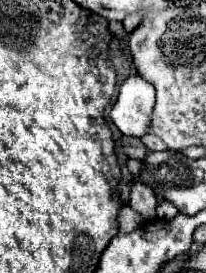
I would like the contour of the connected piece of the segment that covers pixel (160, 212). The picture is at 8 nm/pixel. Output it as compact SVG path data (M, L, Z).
M160 200L158 202L158 206L156 206L156 216L158 218L172 220L176 214L178 214L178 210L176 210L176 206L172 202L168 202L168 200Z

